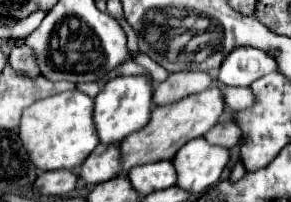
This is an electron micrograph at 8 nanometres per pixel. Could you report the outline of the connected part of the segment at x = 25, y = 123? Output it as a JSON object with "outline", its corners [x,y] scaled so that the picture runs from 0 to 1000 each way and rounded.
{"outline":[[[251,441],[113,510],[79,550],[65,609],[65,678],[127,837],[271,837],[299,767],[347,708],[326,658],[320,490],[271,441]]]}

